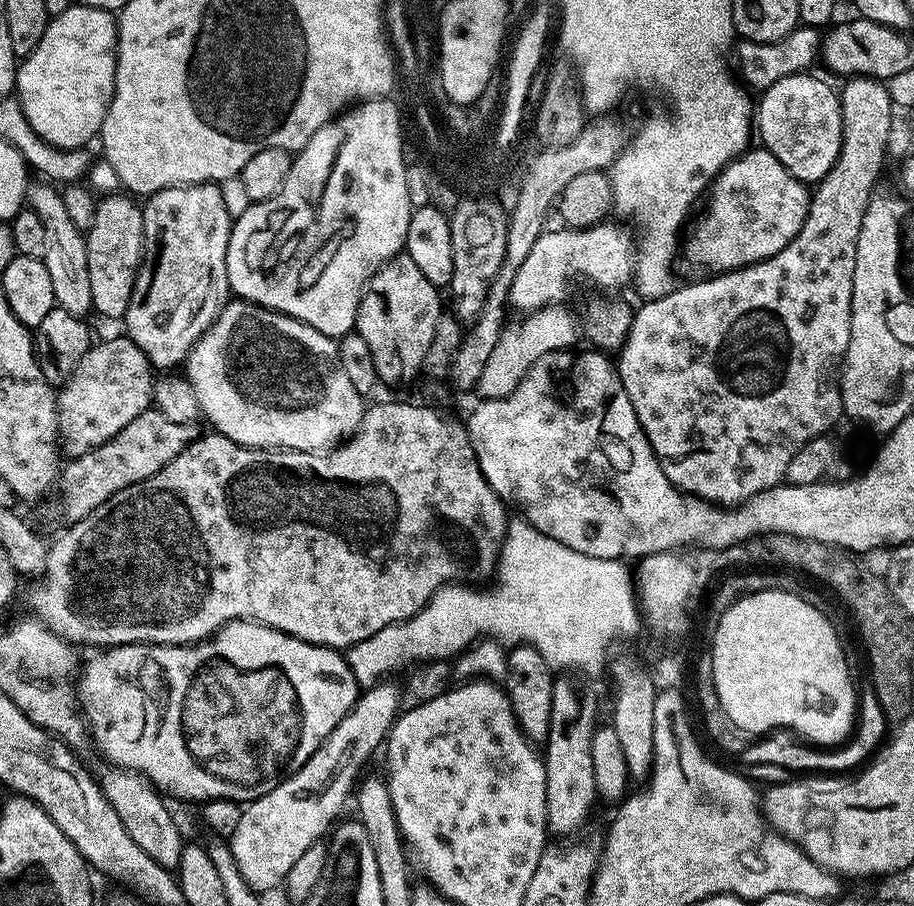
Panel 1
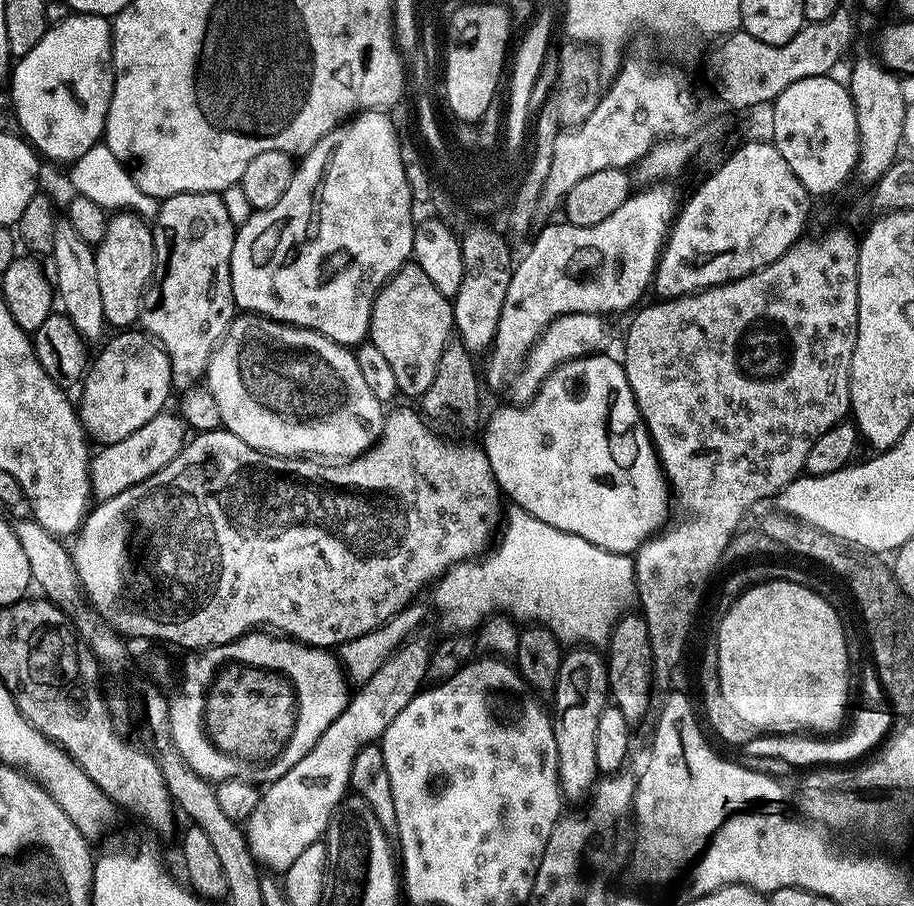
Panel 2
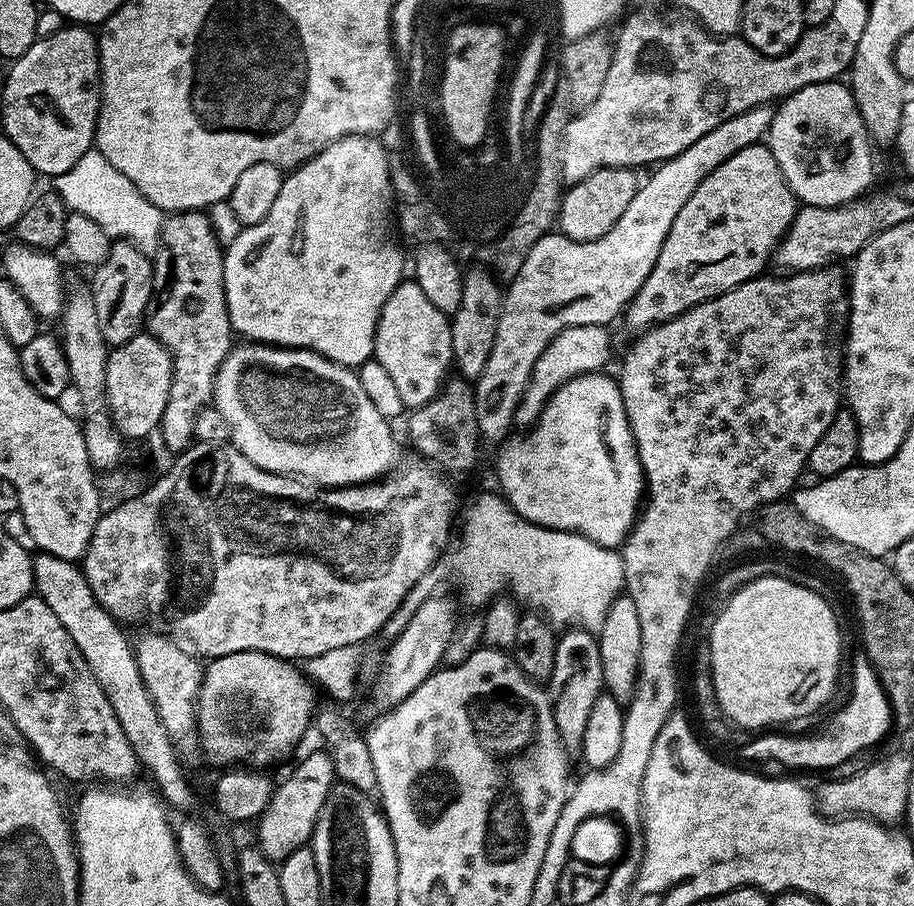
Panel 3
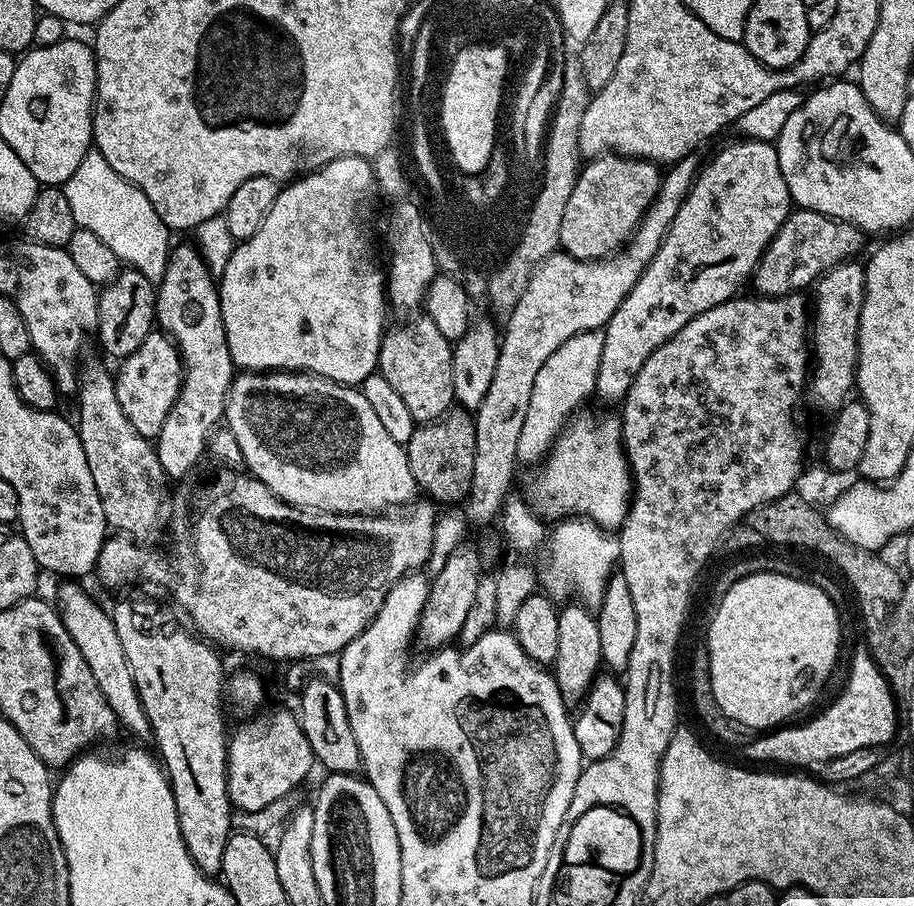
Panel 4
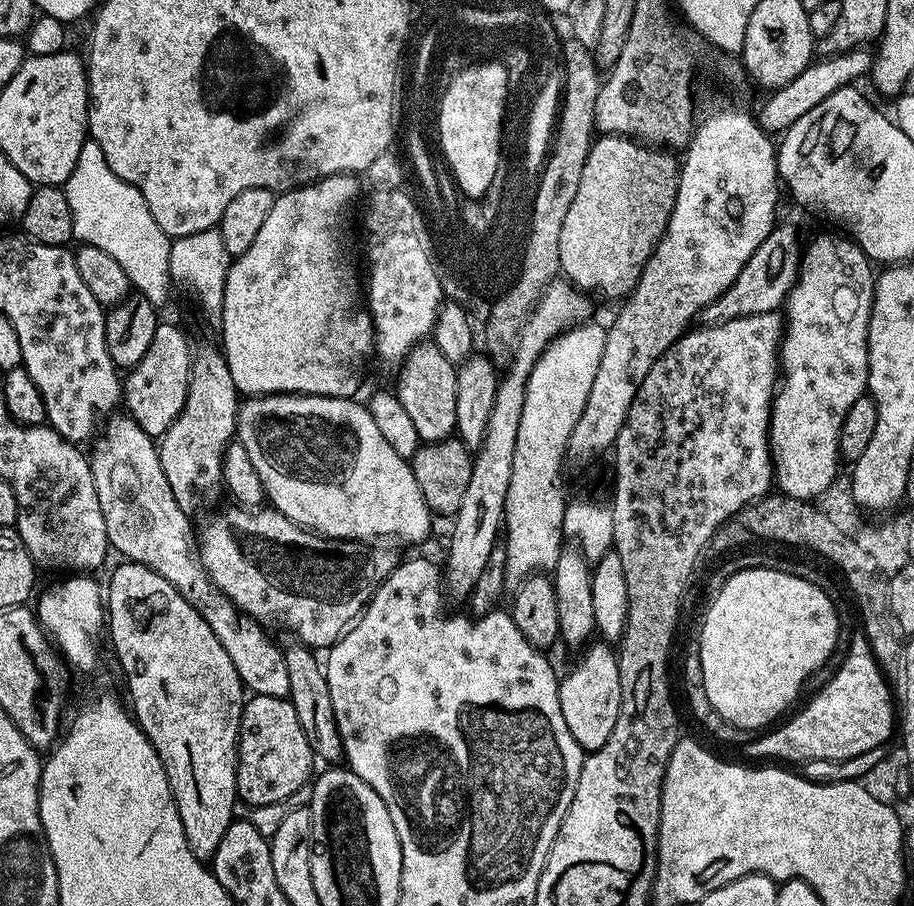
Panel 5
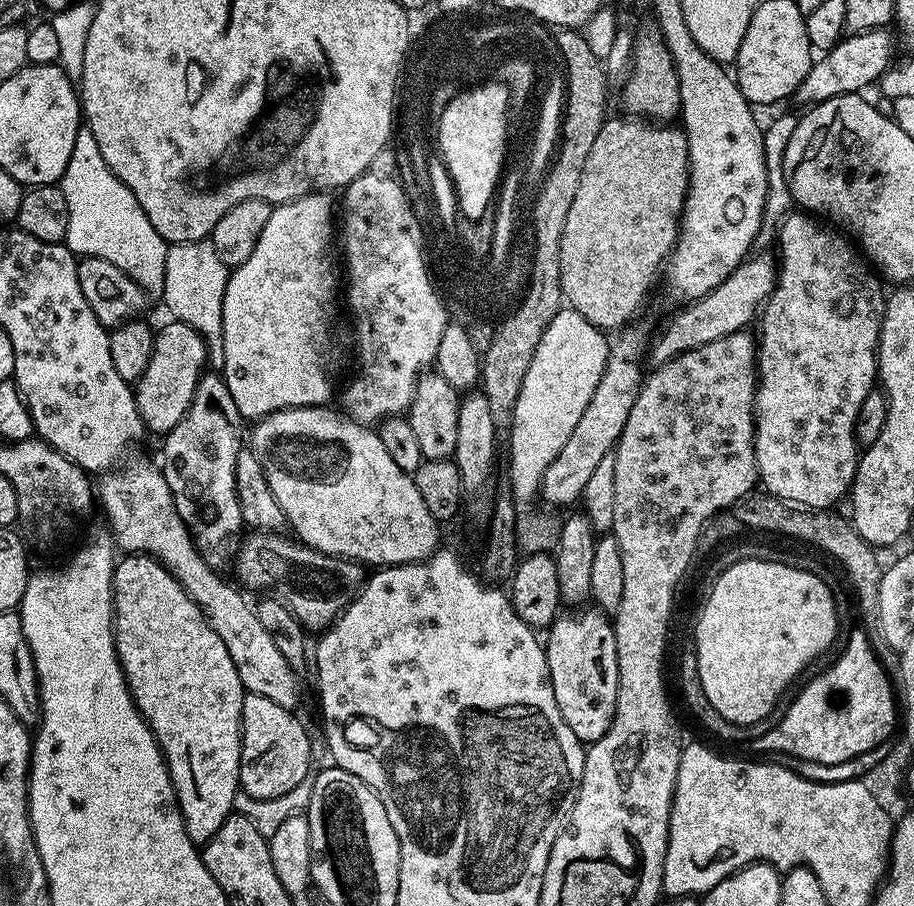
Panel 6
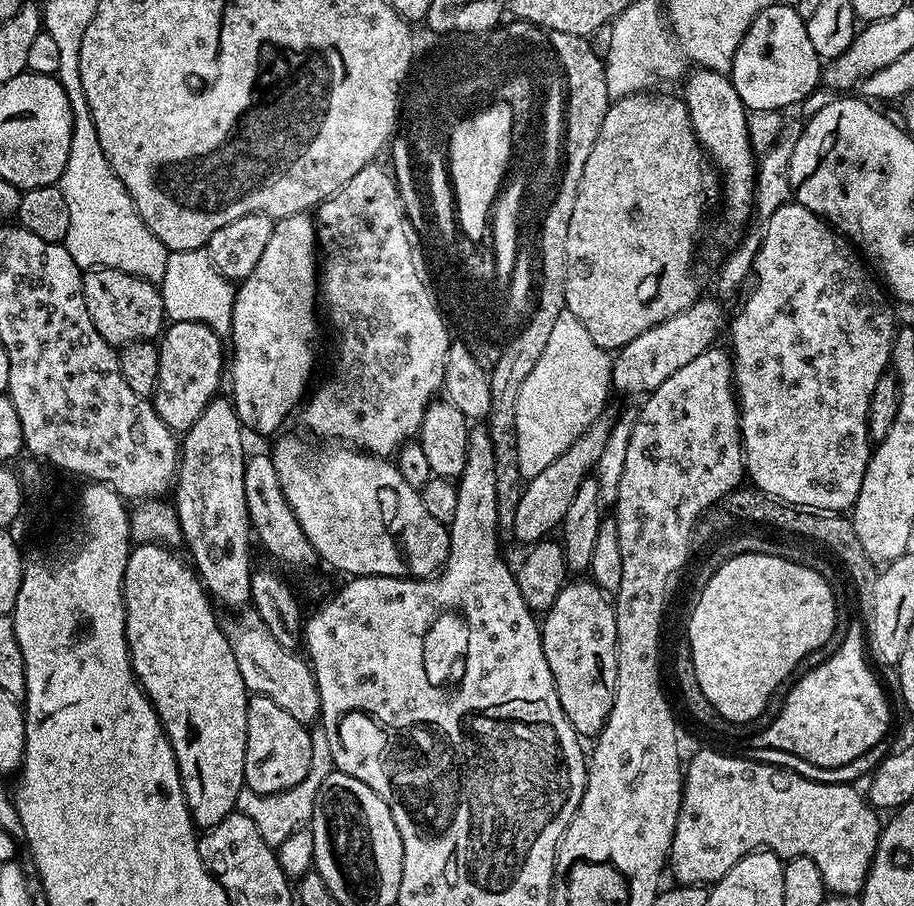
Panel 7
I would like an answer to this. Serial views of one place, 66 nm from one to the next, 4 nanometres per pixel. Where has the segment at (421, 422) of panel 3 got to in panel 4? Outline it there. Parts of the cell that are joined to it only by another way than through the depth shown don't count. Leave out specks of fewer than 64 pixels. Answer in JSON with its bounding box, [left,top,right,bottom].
[405,408,477,506]

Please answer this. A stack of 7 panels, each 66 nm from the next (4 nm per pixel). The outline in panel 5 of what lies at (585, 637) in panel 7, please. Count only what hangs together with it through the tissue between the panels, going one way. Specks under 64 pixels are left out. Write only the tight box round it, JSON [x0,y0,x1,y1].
[559,642,622,753]

